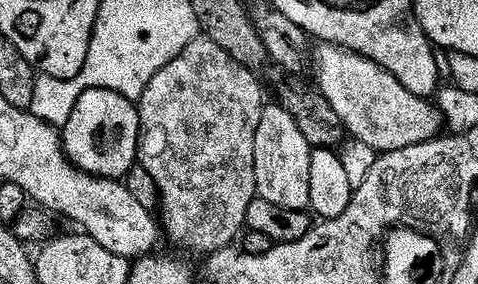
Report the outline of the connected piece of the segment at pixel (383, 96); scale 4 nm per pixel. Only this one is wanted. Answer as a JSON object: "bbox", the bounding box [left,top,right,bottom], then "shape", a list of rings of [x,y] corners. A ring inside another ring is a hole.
{"bbox":[315,45,443,152],"shape":[[[332,45],[318,46],[315,51],[315,67],[317,63],[317,80],[315,86],[318,91],[327,97],[332,109],[334,109],[339,121],[344,125],[346,132],[356,142],[367,145],[375,152],[398,151],[407,149],[411,145],[423,145],[438,138],[443,131],[443,116],[430,100],[420,99],[411,89],[403,89],[387,69],[375,65],[367,57],[357,55],[353,51],[345,51],[342,47]]]}

